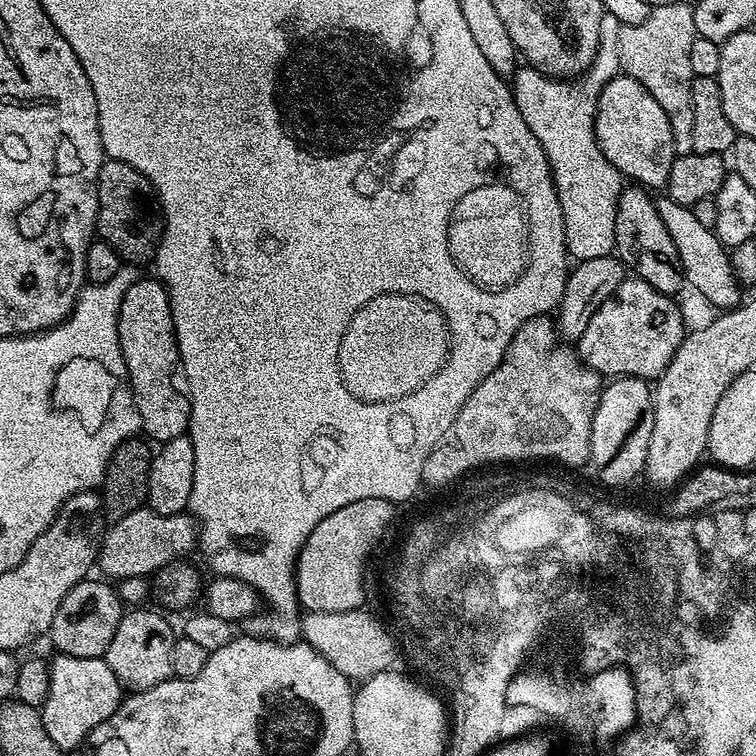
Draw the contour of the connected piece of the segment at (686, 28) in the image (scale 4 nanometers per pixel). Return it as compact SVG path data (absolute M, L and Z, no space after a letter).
M660 4L649 11L646 22L625 24L618 34L614 56L622 67L623 75L634 78L650 90L654 102L666 110L670 118L670 130L674 134L677 153L691 152L694 146L694 101L690 99L692 71L690 70L690 46L697 35L694 30L692 4Z

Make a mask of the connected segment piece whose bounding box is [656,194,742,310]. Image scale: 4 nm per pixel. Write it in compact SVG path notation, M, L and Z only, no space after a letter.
M666 194L656 200L656 209L662 222L666 222L666 230L670 230L670 238L674 238L674 246L678 246L678 258L682 258L684 278L690 288L698 295L705 296L716 310L737 307L742 300L742 295L740 296L742 285L732 269L729 249L721 244L715 231L702 226L702 222L694 218L689 205L674 202Z

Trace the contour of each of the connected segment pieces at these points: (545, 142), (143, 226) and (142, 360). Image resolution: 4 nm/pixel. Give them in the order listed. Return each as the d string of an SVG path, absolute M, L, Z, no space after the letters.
M528 65L517 67L510 80L515 106L546 154L552 182L559 194L569 257L576 262L611 255L615 251L614 224L624 178L602 154L593 125L582 126L586 104L572 92L552 92L553 77Z
M105 159L96 179L98 214L96 230L99 239L104 240L119 254L121 261L140 266L143 260L151 261L160 244L162 213L152 184L141 172L134 170L121 160Z
M138 278L130 290L126 290L118 310L118 338L143 435L152 442L185 435L192 399L188 393L188 379L180 365L168 289L159 280Z

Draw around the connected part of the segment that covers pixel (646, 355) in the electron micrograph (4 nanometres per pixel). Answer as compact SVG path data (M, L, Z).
M626 278L618 286L618 290L590 318L590 326L578 341L578 355L588 368L599 372L601 377L639 376L641 380L655 381L666 370L666 366L674 358L680 343L684 341L686 327L684 316L680 313L677 301L673 297L662 294L650 286L650 282L639 278Z

